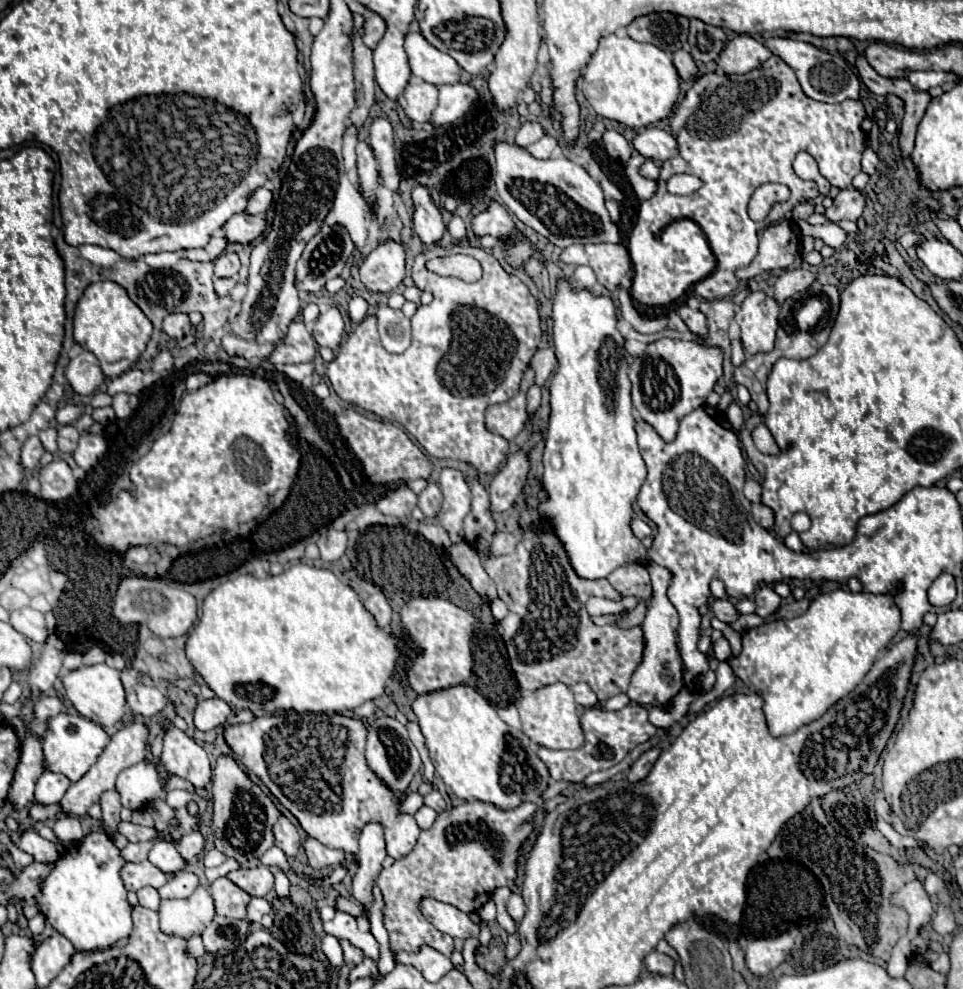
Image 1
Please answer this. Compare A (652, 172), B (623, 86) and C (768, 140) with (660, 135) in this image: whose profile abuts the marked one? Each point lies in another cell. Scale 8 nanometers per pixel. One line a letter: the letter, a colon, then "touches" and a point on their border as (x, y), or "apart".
A: touches (653, 160)
B: touches (647, 126)
C: touches (677, 147)

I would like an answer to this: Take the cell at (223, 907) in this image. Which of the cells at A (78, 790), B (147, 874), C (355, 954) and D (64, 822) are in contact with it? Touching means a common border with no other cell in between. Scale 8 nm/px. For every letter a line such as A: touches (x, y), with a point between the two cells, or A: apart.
A: apart
B: apart
C: apart
D: apart

